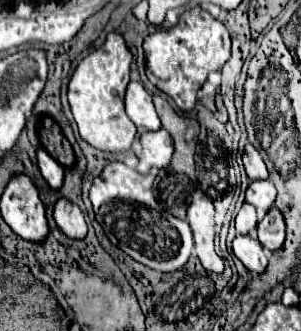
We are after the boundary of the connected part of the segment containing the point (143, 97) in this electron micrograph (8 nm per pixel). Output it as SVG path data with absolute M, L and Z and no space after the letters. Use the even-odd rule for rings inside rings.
M131 81L127 87L127 95L125 95L125 113L129 115L129 119L145 129L145 131L157 131L161 127L161 121L157 117L157 111L153 107L153 99L151 95L143 89L141 83Z

